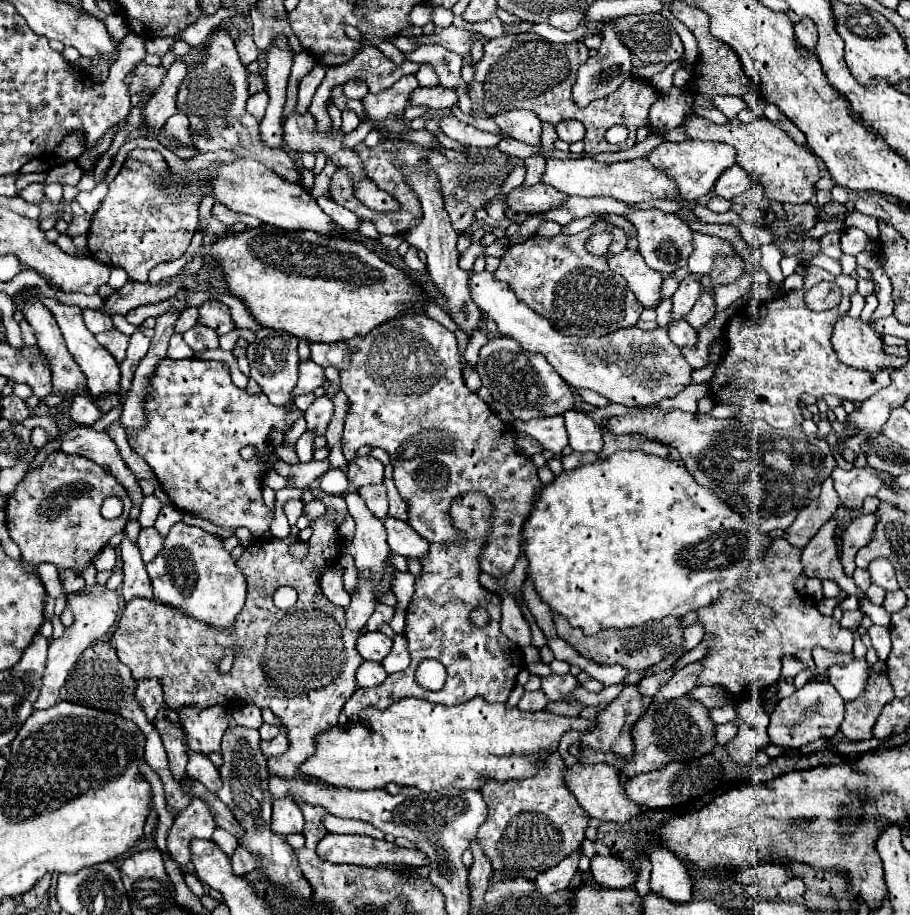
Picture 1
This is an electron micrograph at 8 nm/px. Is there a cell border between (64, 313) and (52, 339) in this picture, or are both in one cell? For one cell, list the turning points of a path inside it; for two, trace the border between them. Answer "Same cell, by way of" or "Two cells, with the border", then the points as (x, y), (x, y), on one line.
Two cells, with the border (26, 305), (31, 300), (40, 301), (54, 315), (70, 354), (72, 354), (74, 360), (80, 365), (82, 372), (86, 375), (87, 391)

